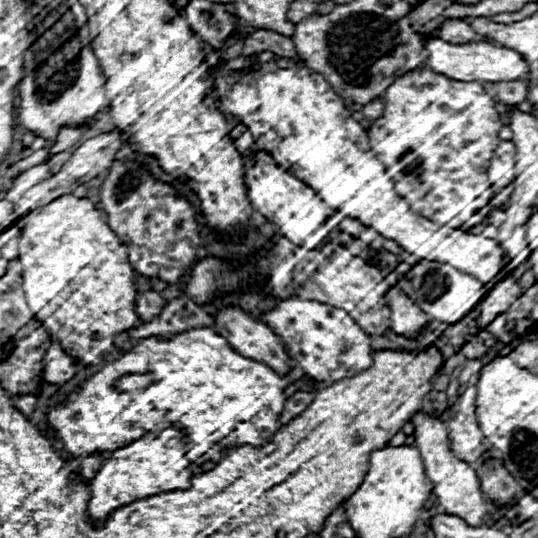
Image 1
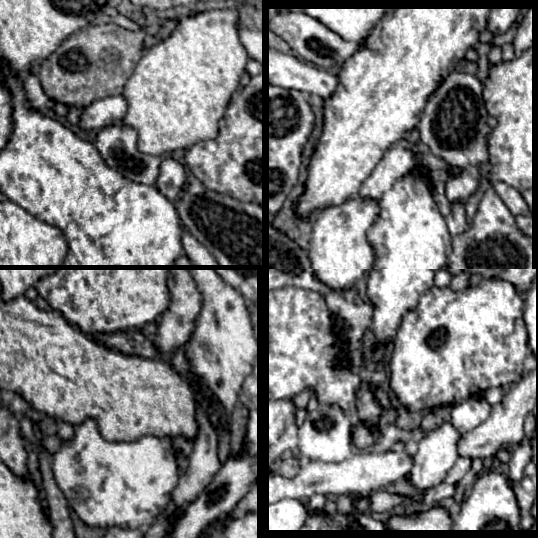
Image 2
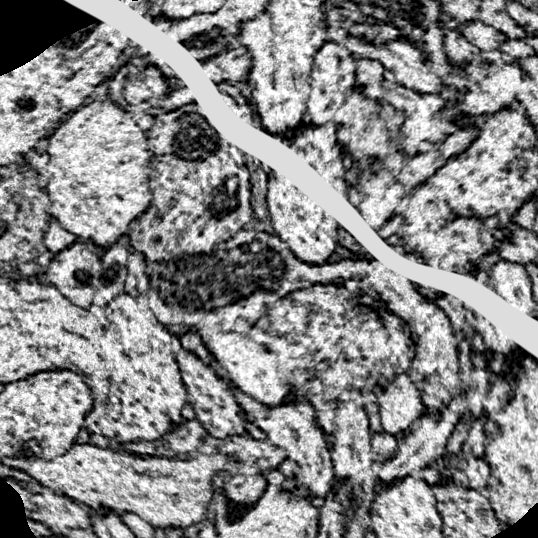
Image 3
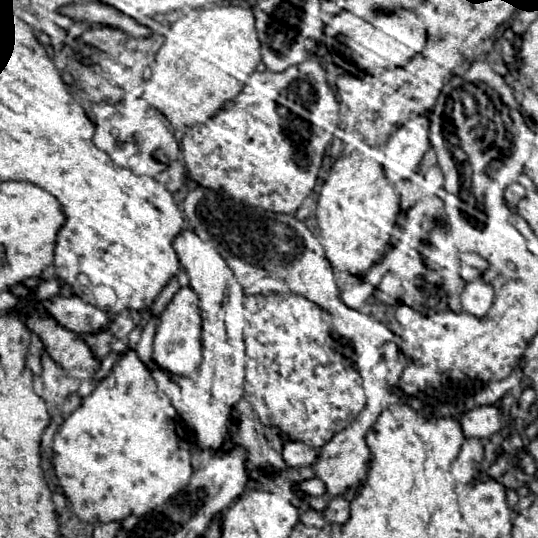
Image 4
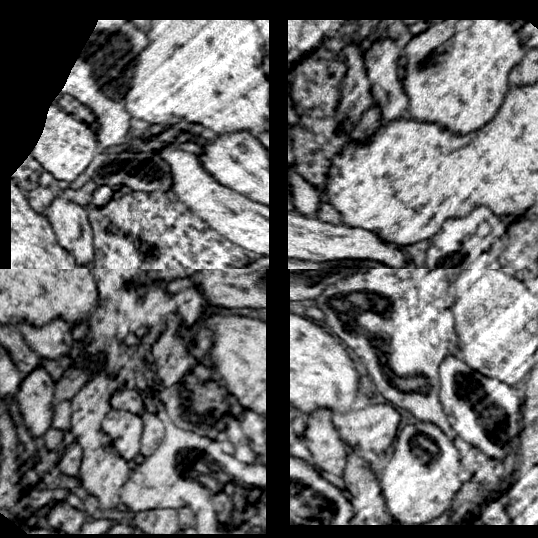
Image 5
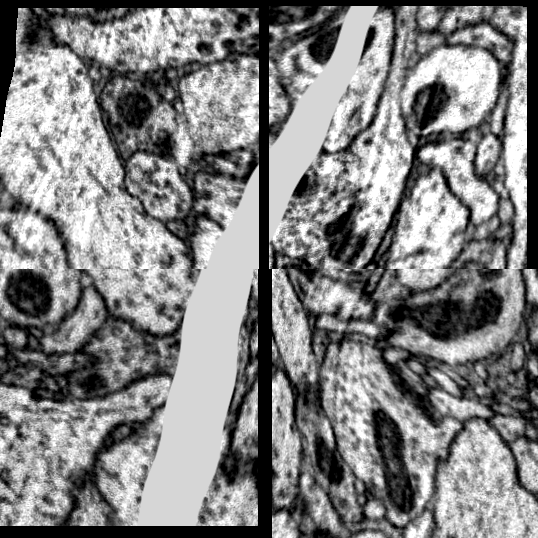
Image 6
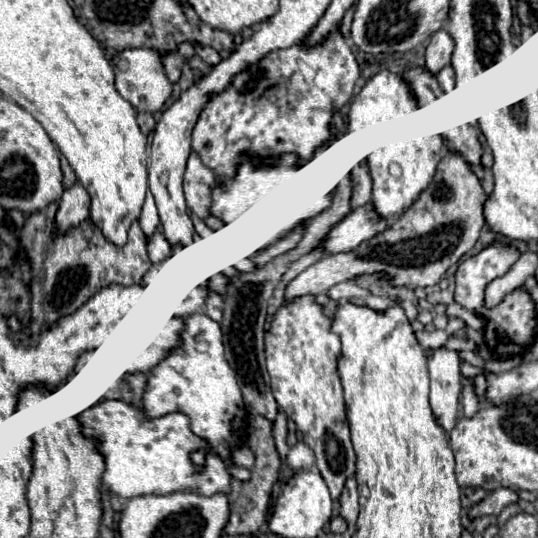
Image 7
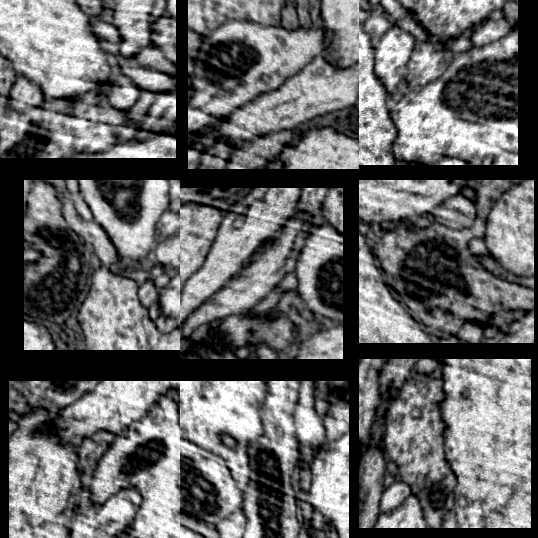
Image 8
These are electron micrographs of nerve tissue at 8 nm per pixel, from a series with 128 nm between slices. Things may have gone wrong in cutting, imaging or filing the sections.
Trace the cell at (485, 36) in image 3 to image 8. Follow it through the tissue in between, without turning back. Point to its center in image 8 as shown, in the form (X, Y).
(171, 251)

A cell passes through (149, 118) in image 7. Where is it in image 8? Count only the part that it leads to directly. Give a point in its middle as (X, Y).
(90, 5)

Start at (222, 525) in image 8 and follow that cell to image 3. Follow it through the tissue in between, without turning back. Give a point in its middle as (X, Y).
(332, 71)

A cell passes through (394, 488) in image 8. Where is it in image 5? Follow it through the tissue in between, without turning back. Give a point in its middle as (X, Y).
(101, 196)

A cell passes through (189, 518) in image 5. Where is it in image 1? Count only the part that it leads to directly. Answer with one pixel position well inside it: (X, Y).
(360, 46)

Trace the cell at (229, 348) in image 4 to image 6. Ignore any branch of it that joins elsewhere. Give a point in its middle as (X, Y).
(288, 320)

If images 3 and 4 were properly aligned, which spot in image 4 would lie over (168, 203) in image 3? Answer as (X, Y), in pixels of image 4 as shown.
(231, 138)

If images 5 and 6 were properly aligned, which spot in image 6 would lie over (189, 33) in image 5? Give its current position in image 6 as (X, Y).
(132, 515)

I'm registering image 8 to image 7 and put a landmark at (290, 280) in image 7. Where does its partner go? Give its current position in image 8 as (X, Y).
(256, 141)

